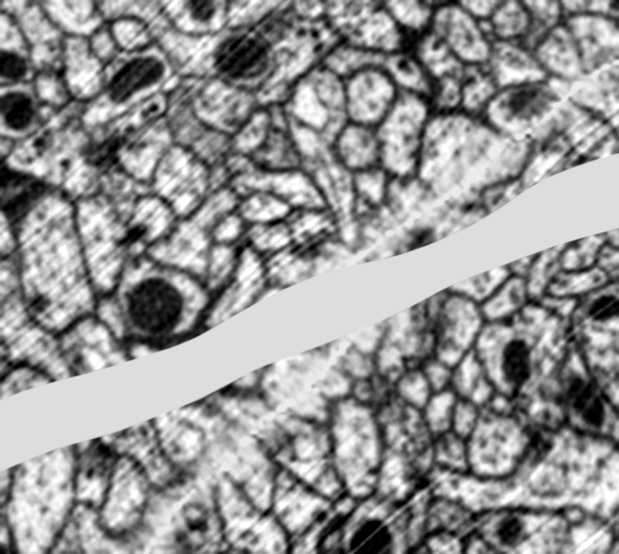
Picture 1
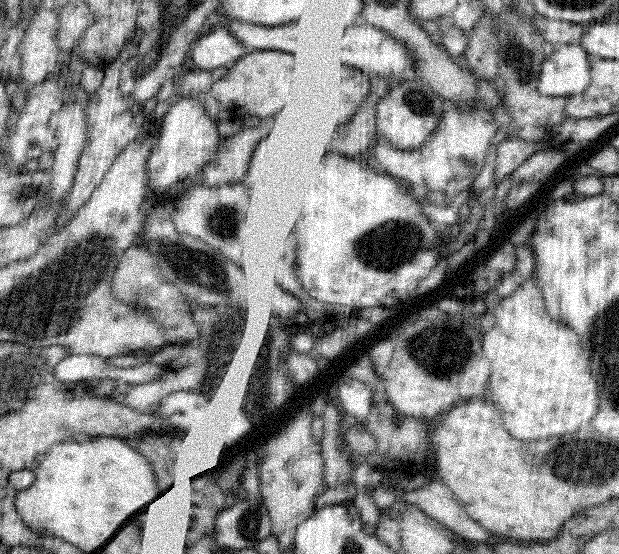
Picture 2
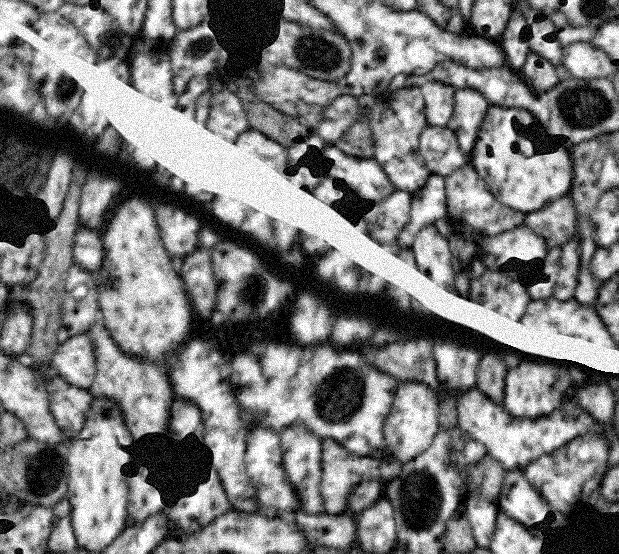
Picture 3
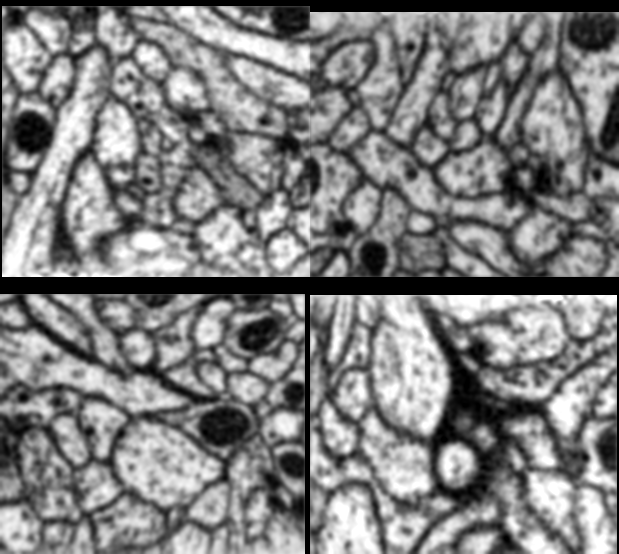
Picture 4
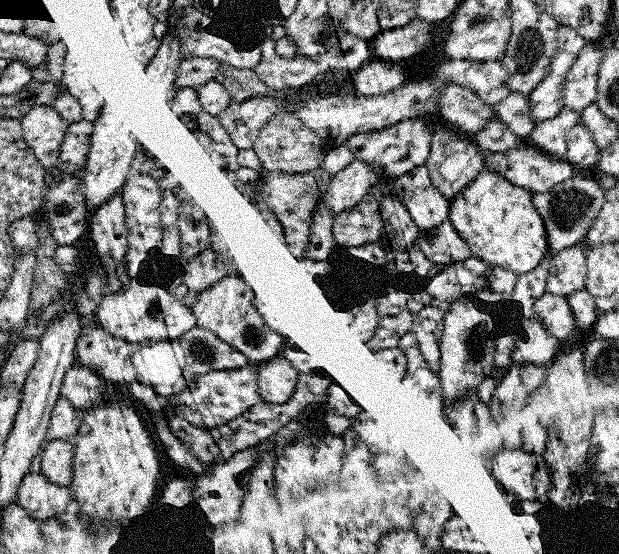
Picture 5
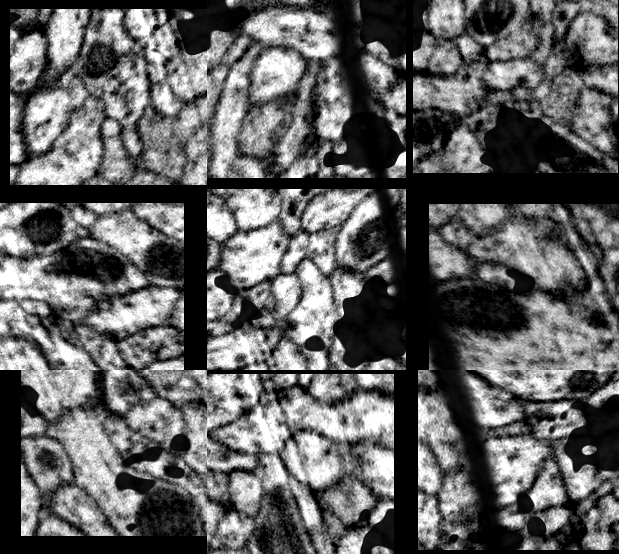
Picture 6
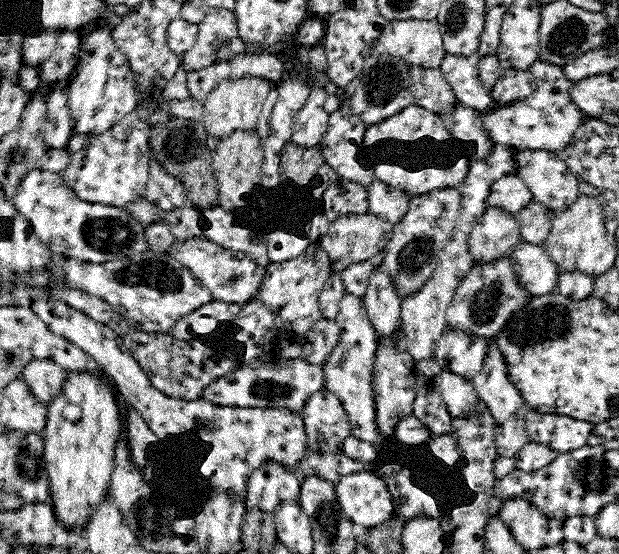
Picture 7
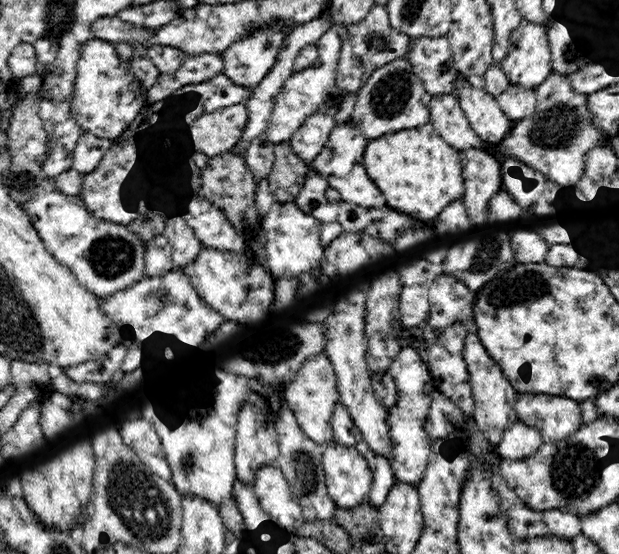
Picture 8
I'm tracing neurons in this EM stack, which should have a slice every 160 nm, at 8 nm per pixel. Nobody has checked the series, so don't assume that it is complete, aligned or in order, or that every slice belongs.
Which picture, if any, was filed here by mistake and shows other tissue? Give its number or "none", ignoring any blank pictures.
2

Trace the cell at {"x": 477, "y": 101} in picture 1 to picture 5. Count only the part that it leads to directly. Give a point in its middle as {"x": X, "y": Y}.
{"x": 552, "y": 135}

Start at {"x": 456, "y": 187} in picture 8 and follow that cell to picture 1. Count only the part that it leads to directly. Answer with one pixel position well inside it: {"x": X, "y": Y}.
{"x": 460, "y": 160}

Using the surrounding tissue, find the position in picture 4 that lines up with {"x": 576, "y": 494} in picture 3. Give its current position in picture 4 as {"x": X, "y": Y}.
{"x": 545, "y": 272}

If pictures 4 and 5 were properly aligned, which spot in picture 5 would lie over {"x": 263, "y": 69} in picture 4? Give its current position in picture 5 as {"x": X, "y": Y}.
{"x": 318, "y": 105}

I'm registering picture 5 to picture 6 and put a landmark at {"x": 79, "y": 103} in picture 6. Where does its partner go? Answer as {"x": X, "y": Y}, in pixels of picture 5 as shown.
{"x": 132, "y": 186}

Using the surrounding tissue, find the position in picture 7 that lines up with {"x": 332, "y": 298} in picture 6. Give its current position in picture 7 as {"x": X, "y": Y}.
{"x": 376, "y": 347}

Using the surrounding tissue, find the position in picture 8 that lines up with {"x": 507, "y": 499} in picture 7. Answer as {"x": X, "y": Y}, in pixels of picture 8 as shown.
{"x": 496, "y": 492}

